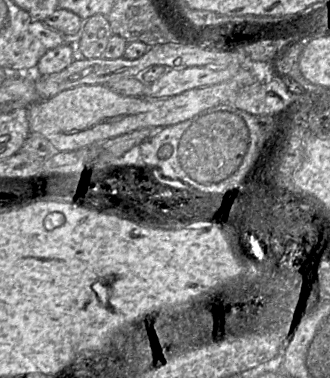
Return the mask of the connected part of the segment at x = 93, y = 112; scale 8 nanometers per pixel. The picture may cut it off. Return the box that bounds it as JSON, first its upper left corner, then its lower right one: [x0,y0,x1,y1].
[27,69,257,152]

